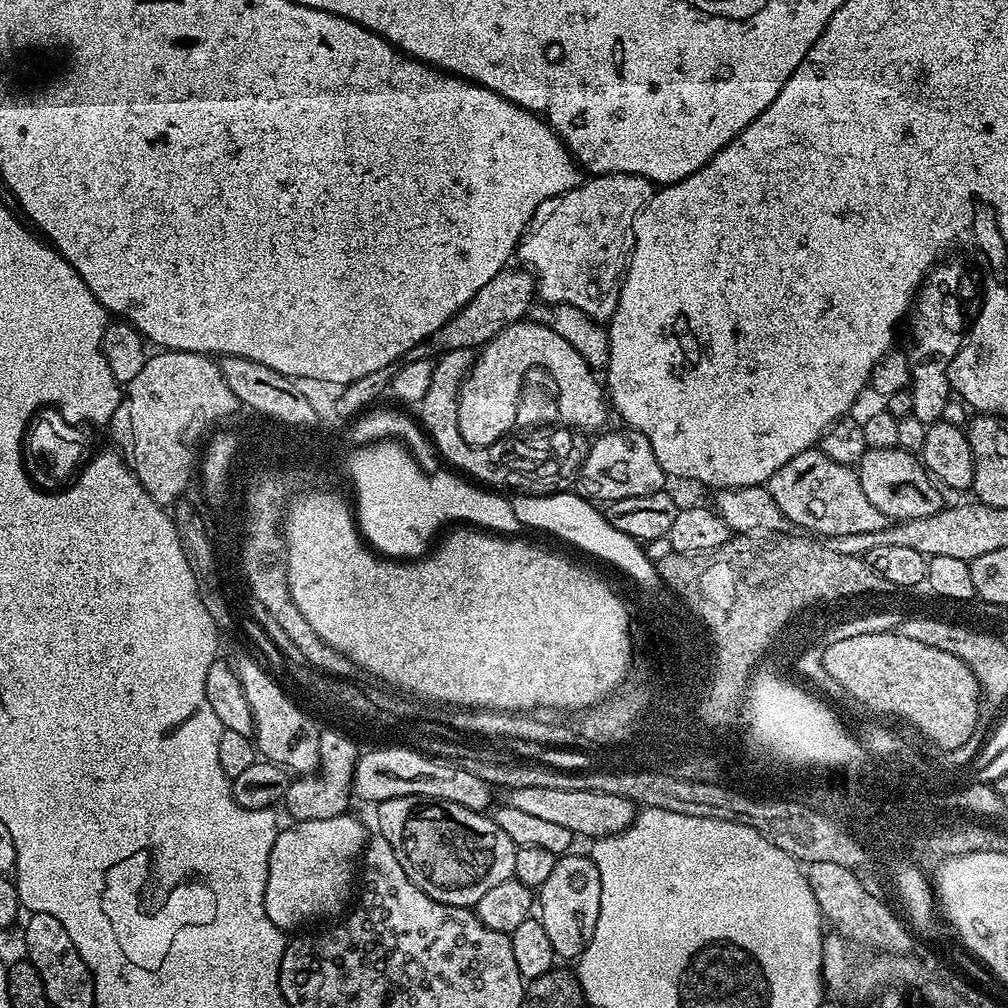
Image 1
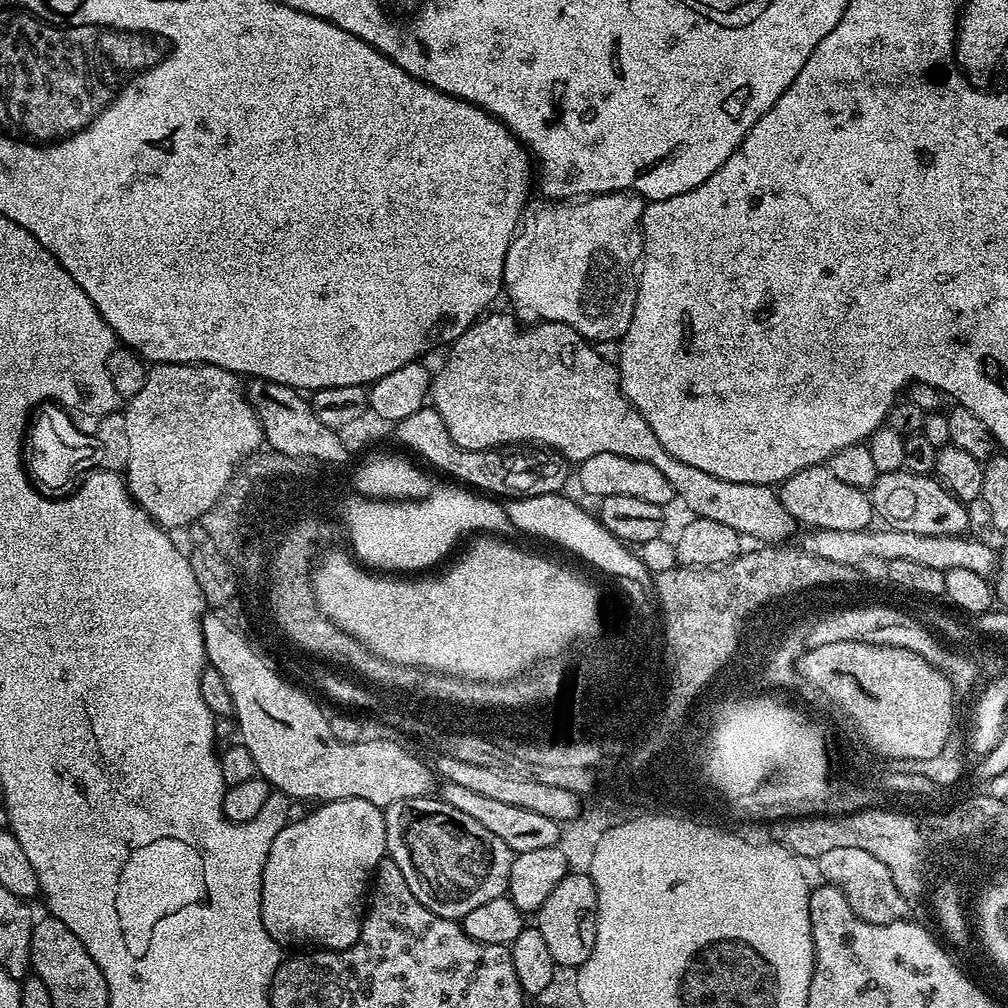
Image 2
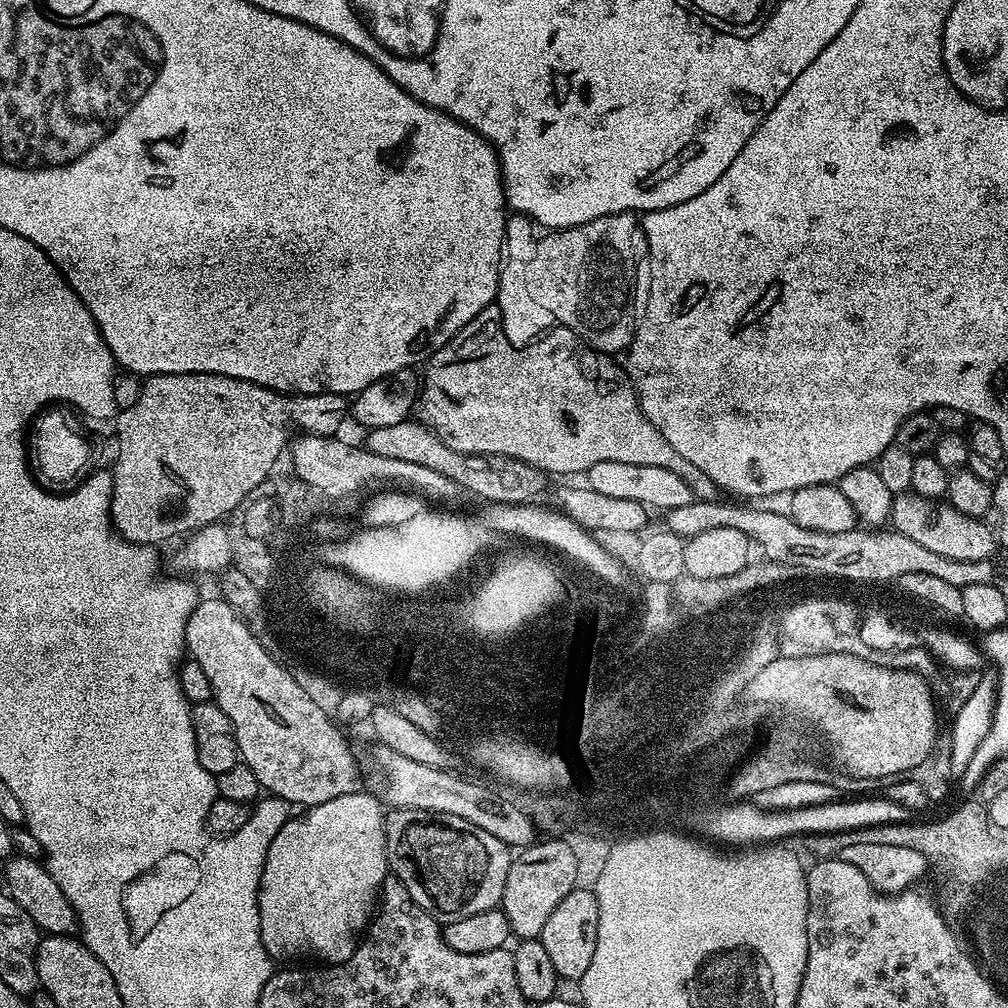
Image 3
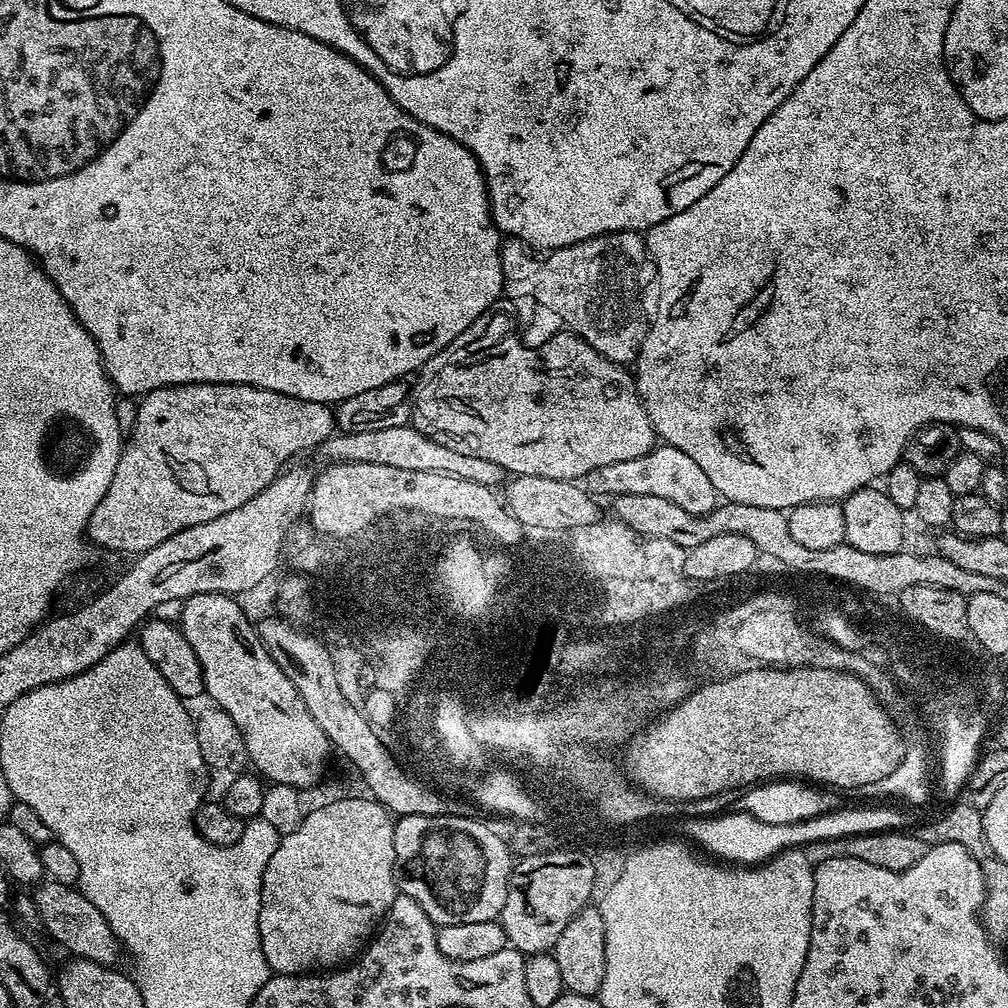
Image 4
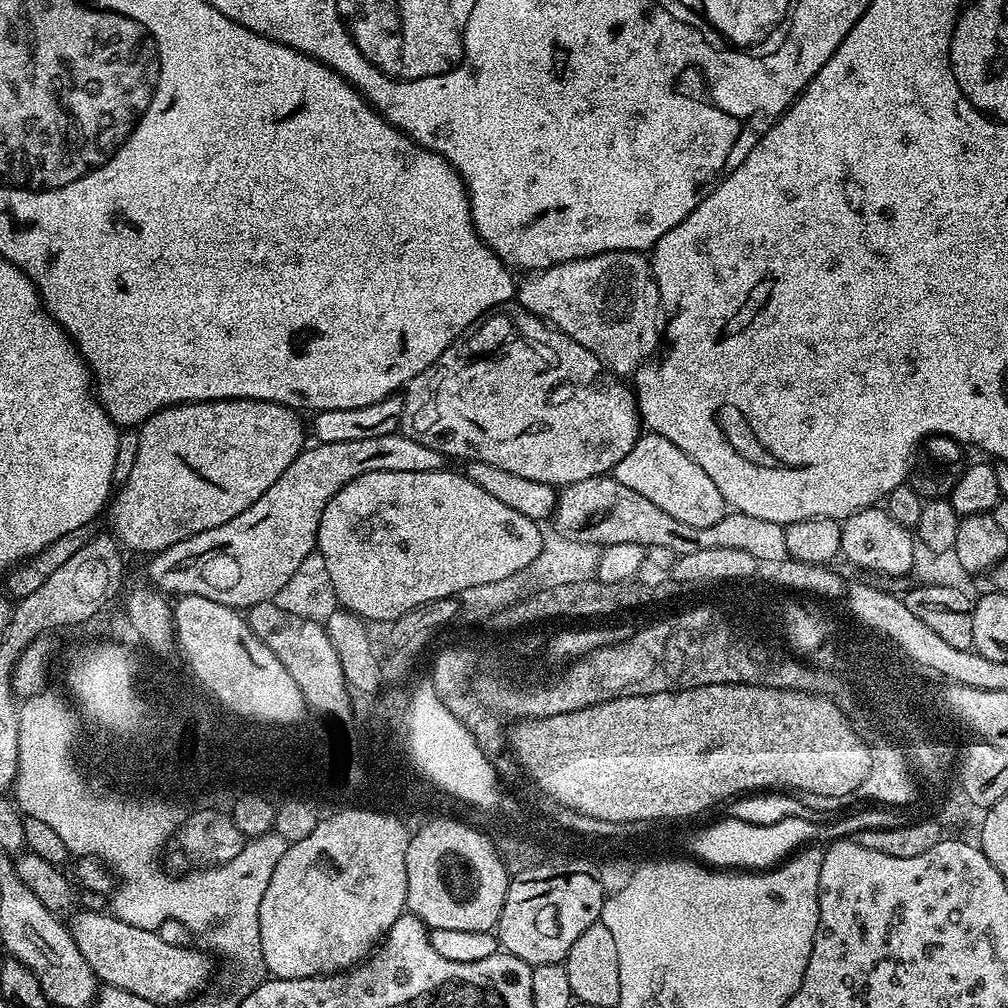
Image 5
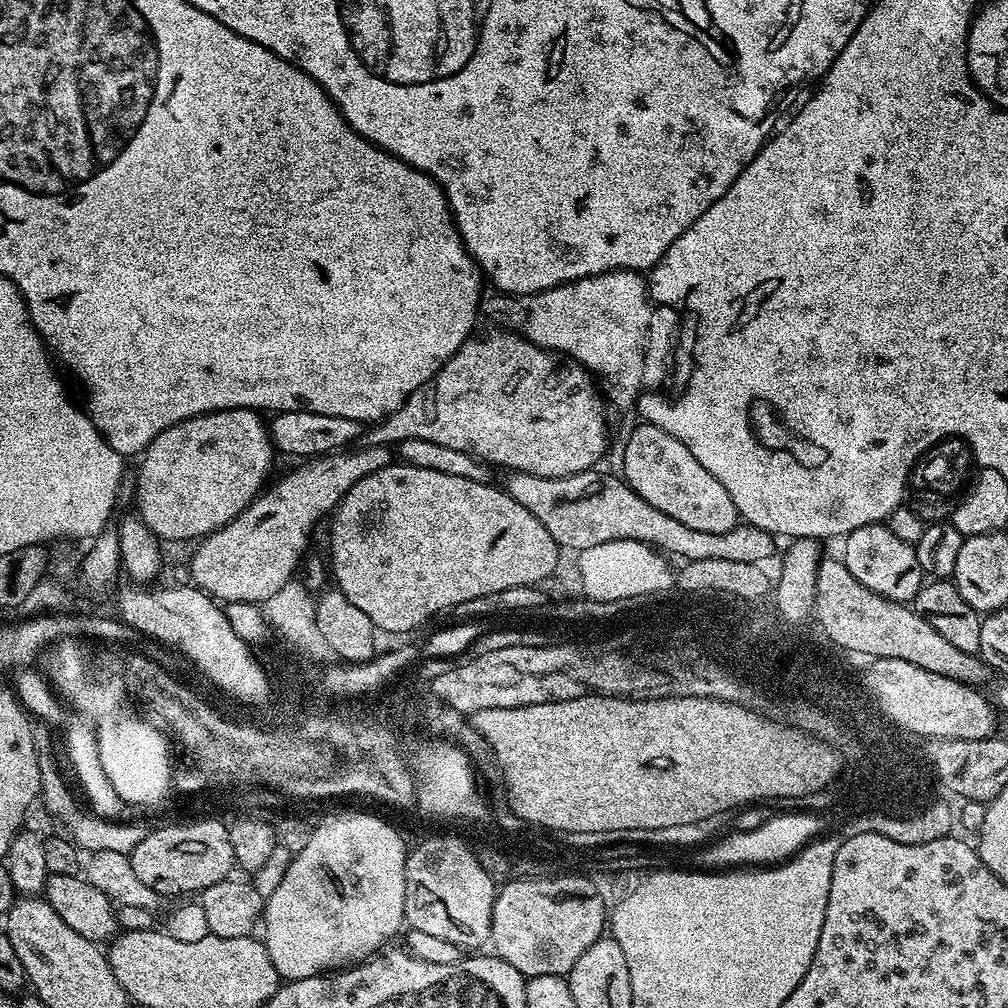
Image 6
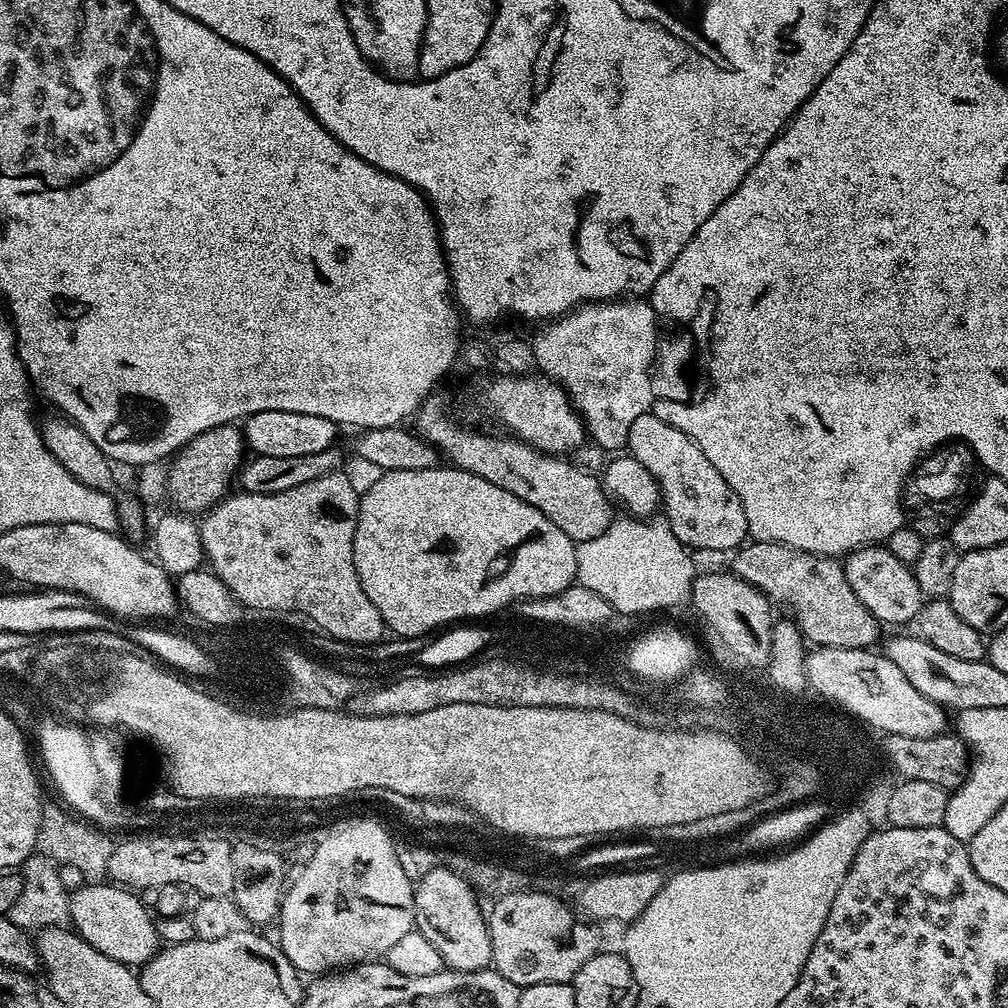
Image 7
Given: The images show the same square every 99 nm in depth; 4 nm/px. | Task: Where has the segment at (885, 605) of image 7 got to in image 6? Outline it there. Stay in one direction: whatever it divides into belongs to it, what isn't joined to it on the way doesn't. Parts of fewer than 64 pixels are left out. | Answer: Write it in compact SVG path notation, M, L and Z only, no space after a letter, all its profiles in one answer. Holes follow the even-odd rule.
M887 523L858 526L858 530L843 537L842 544L844 544L842 559L846 570L850 570L850 574L854 574L854 578L858 578L858 582L866 586L866 590L874 590L874 594L882 598L910 602L926 583L915 547L902 542L902 538L894 535Z

